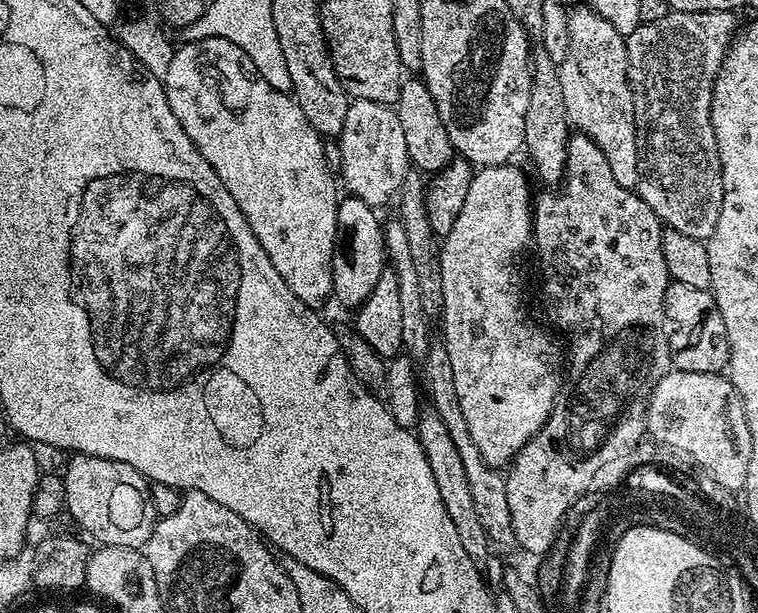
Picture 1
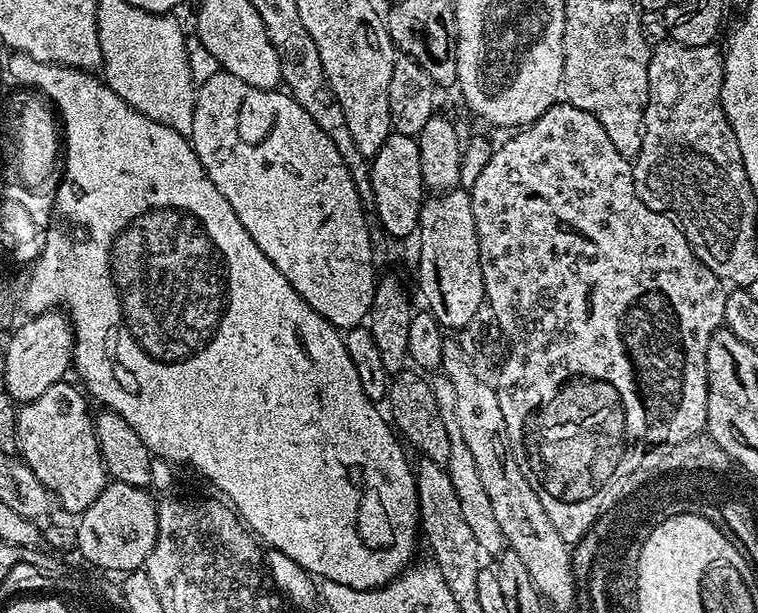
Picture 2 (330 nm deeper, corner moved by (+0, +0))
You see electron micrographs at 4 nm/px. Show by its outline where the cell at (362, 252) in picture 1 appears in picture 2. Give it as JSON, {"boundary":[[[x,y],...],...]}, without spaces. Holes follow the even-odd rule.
{"boundary":[[[393,131],[382,142],[382,150],[371,157],[374,196],[377,199],[376,215],[389,237],[397,238],[419,229],[420,207],[426,199],[426,189],[422,178],[422,158],[417,137],[403,136]]]}

